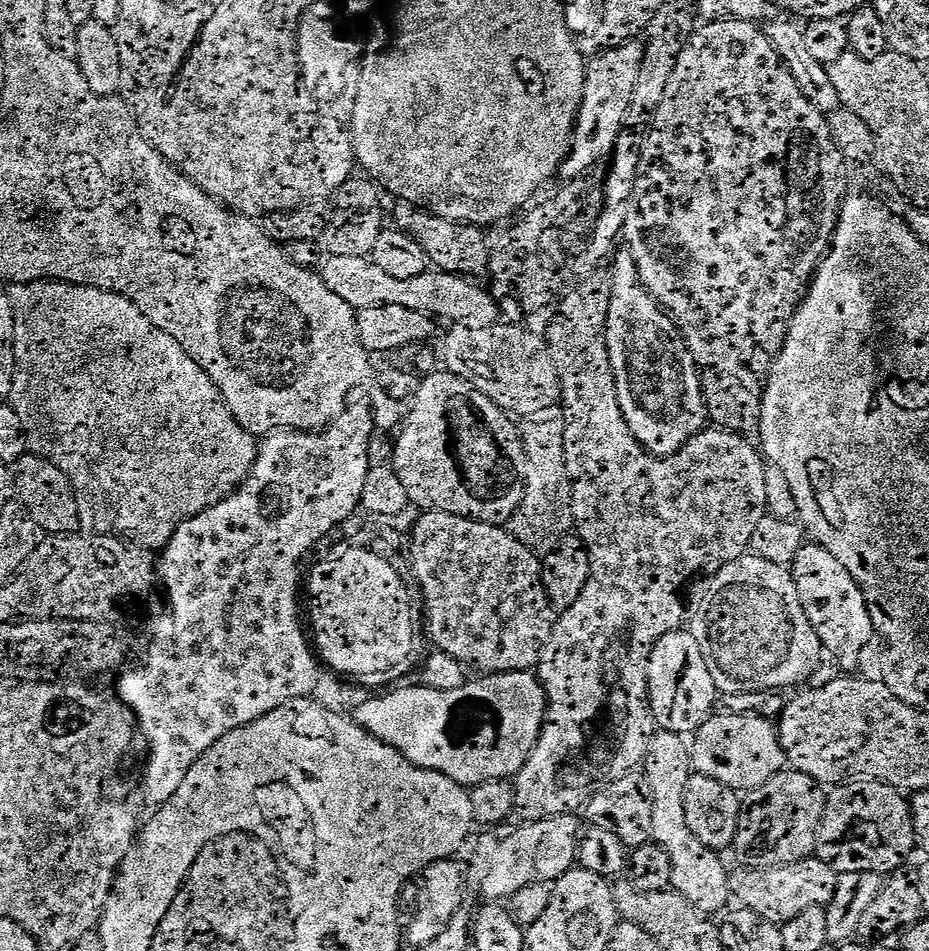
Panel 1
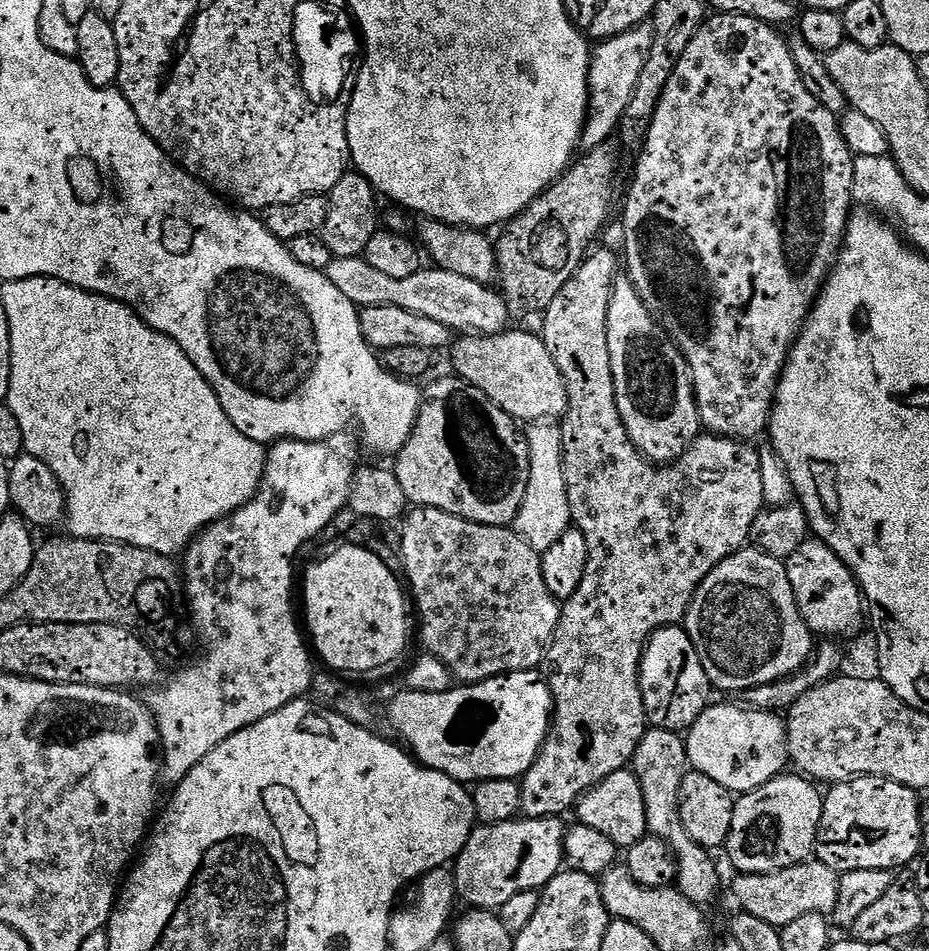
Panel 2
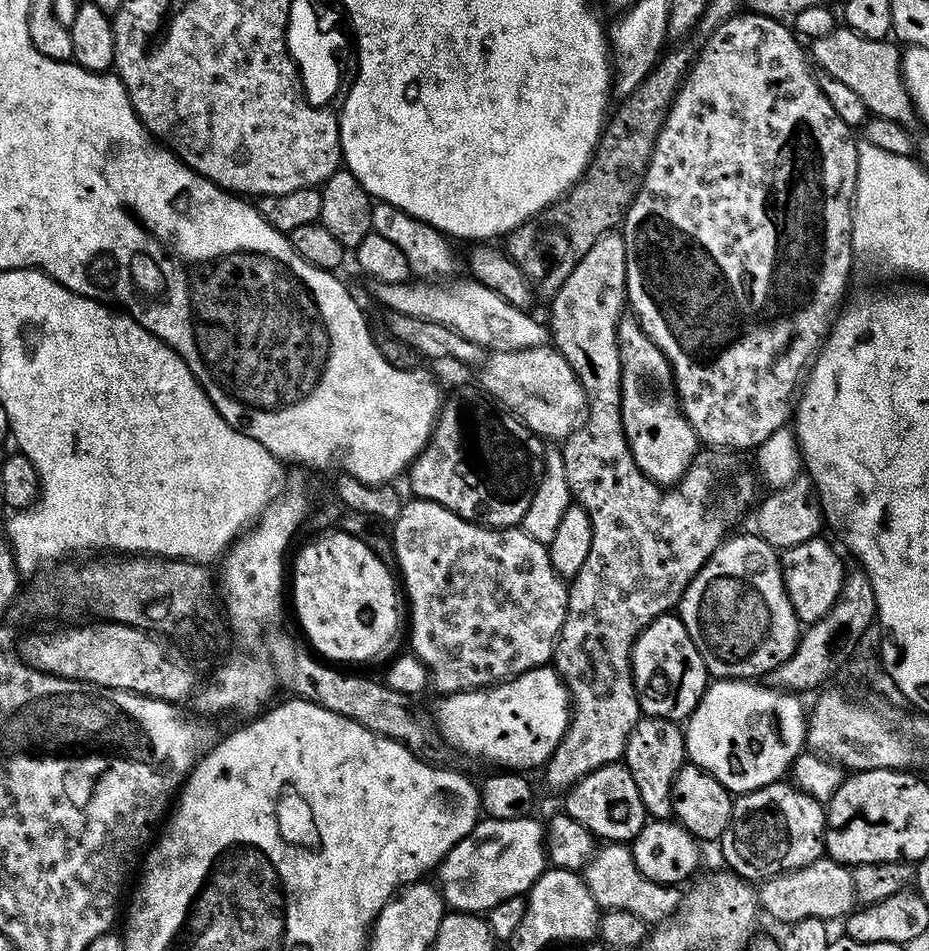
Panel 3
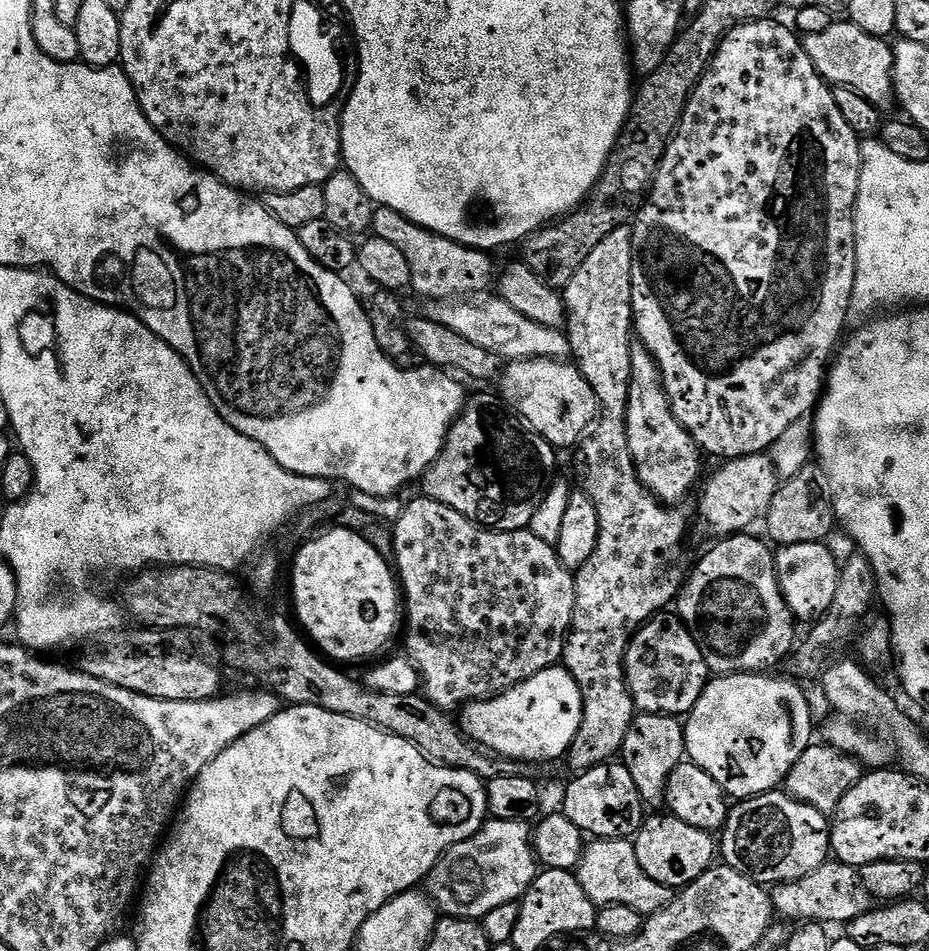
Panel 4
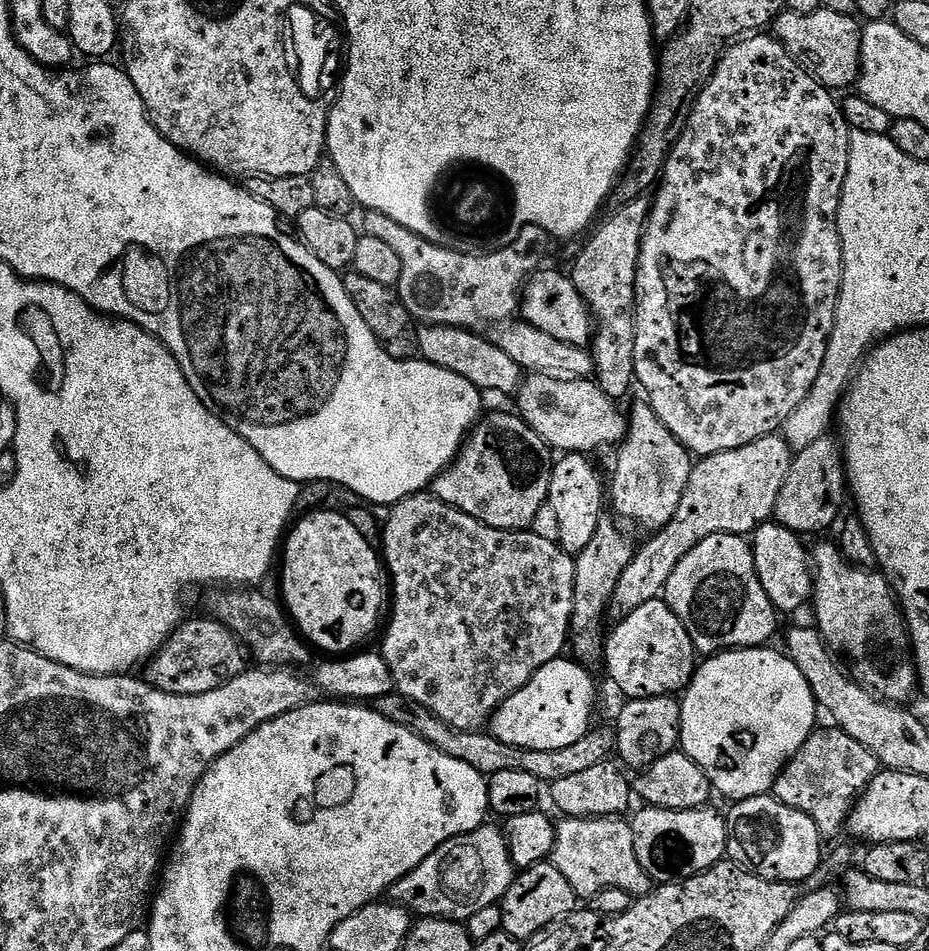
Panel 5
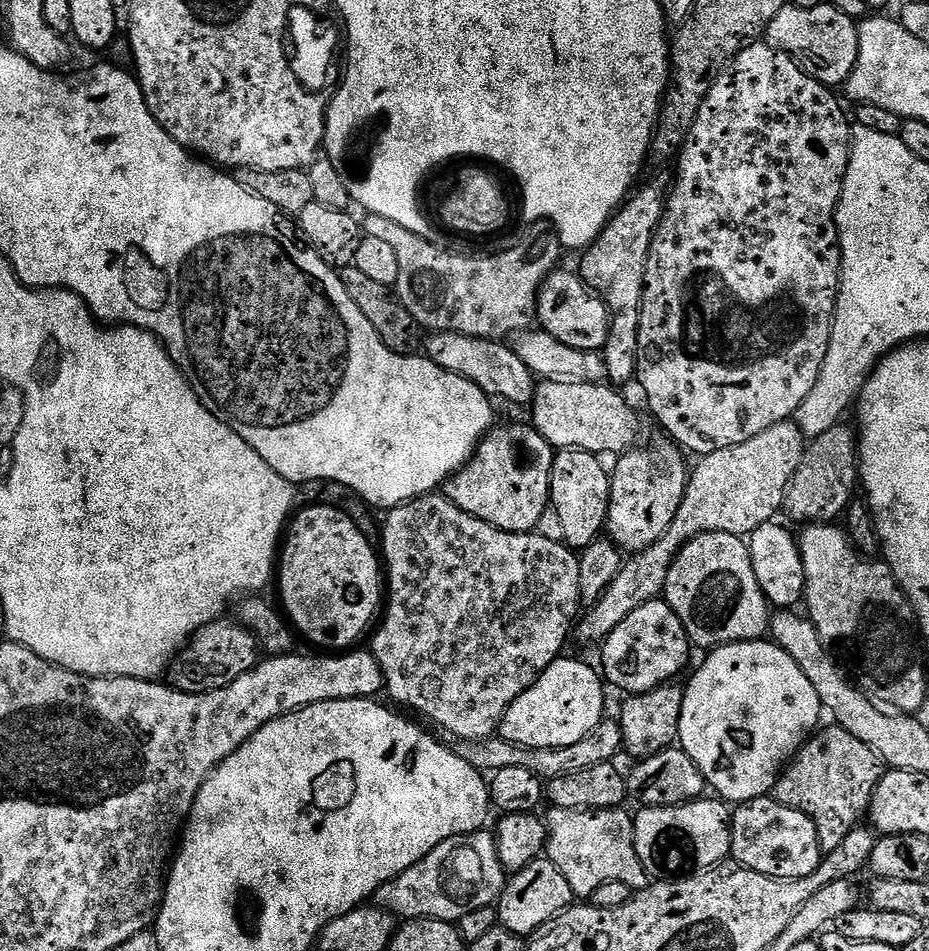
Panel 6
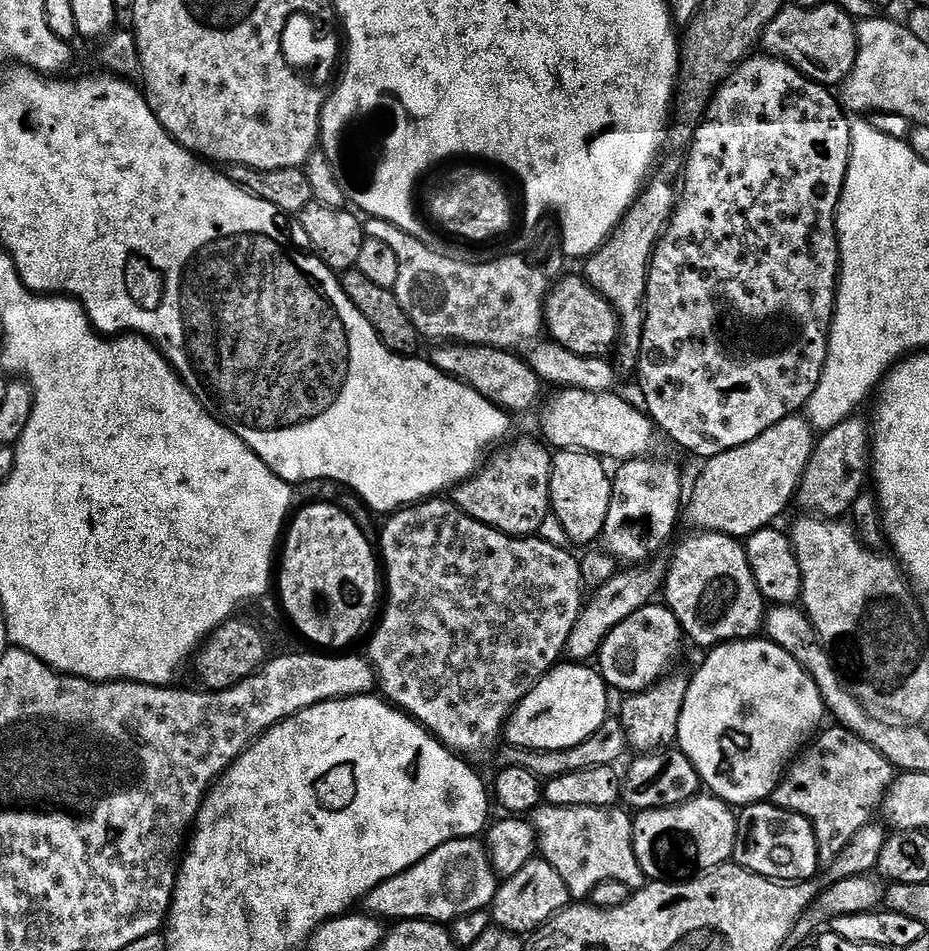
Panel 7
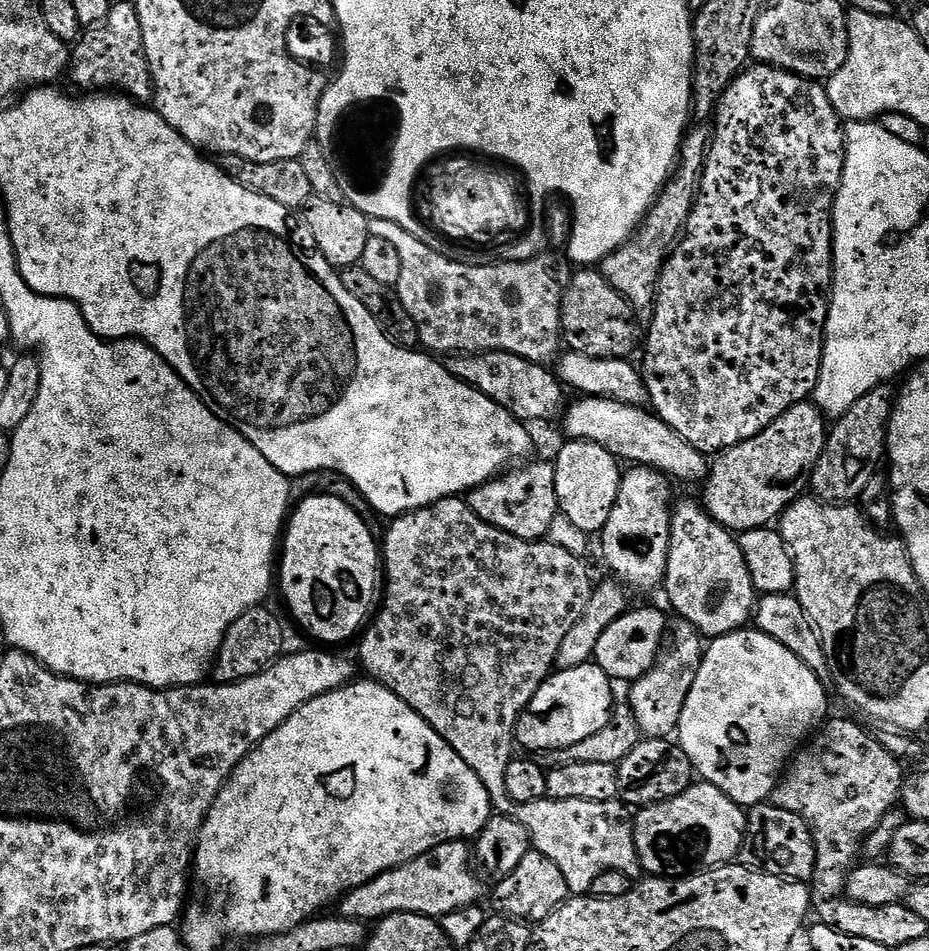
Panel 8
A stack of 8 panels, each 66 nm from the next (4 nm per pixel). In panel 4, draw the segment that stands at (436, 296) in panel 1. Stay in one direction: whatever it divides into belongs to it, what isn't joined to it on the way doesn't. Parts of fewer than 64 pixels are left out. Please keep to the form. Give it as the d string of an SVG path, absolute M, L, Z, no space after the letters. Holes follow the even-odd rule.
M493 298L493 300L480 300L477 304L468 303L472 302L433 303L431 307L429 307L432 309L426 312L427 319L438 322L450 330L454 330L454 334L462 334L462 338L466 338L466 342L474 342L474 346L482 346L482 350L490 350L494 355L508 362L514 360L567 361L569 357L571 357L572 347L568 345L568 337L561 329L547 328L541 324L530 322L530 318L518 314L518 310L514 310L514 306L510 306L507 302L499 298Z

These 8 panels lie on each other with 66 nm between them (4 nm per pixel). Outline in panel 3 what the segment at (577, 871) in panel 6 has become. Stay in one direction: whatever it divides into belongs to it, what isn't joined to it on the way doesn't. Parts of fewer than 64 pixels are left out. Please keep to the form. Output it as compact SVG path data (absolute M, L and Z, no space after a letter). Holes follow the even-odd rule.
M609 843L601 852L599 849L588 861L586 879L590 894L594 894L594 902L601 910L634 914L634 918L642 918L649 926L659 926L671 920L682 907L681 889L650 882L650 878L638 870L631 847L622 844Z

